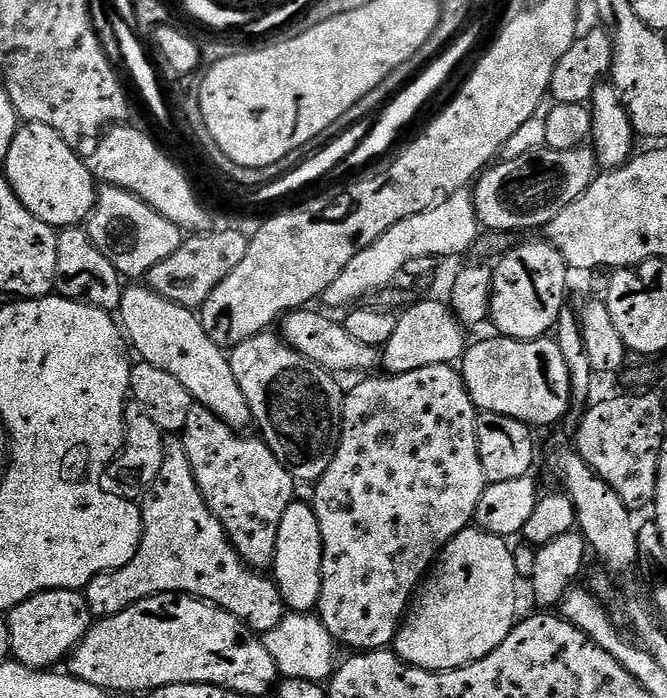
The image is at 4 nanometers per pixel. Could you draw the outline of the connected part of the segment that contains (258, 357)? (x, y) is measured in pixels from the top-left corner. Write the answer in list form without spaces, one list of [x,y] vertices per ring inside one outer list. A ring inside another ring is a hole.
[[[272,330],[260,332],[254,338],[242,342],[237,348],[231,349],[228,361],[250,406],[255,427],[260,427],[259,435],[264,443],[270,446],[278,462],[282,462],[293,480],[301,485],[311,485],[320,480],[326,470],[330,470],[330,462],[334,462],[338,454],[346,392],[343,387],[340,389],[340,384],[336,381],[339,379],[333,373],[326,371],[320,364],[310,362],[310,358],[298,354],[298,350],[284,341],[283,335],[276,333],[275,336],[274,333]]]

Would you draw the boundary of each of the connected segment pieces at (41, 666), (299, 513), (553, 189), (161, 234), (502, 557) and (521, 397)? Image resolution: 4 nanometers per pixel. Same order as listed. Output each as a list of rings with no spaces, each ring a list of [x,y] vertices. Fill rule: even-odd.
[[[71,588],[34,594],[26,602],[14,606],[7,618],[15,663],[37,670],[52,670],[59,660],[67,661],[94,623],[87,595]]]
[[[294,502],[282,514],[282,523],[278,526],[278,542],[274,550],[272,567],[270,569],[271,579],[276,581],[276,589],[282,594],[284,606],[288,612],[315,613],[320,606],[322,598],[322,558],[324,547],[322,546],[322,530],[318,526],[315,507],[311,503],[300,504]]]
[[[581,146],[566,152],[539,147],[505,164],[493,163],[480,173],[471,194],[481,229],[492,234],[513,234],[527,228],[547,229],[550,221],[558,218],[566,206],[574,203],[592,185],[598,165],[591,147]]]
[[[109,186],[101,187],[97,191],[96,208],[86,221],[86,231],[94,246],[113,263],[121,277],[124,278],[128,276],[147,277],[151,268],[158,266],[162,258],[170,258],[170,254],[174,254],[174,250],[178,250],[178,246],[182,243],[182,231],[177,224],[168,221],[158,210],[152,209],[142,198],[132,192]]]
[[[475,526],[464,528],[444,547],[434,567],[429,571],[423,583],[421,583],[401,623],[400,631],[396,634],[394,641],[396,655],[400,656],[404,663],[427,672],[453,672],[456,668],[464,668],[467,664],[473,664],[482,658],[486,658],[495,648],[502,646],[502,642],[508,637],[512,627],[518,623],[518,615],[516,616],[516,585],[518,585],[518,579],[515,572],[513,549],[510,547],[509,541],[503,536],[494,536]]]
[[[492,334],[489,340],[469,343],[464,350],[462,375],[470,398],[480,412],[514,418],[536,430],[558,423],[574,404],[570,370],[552,338],[515,340]]]

